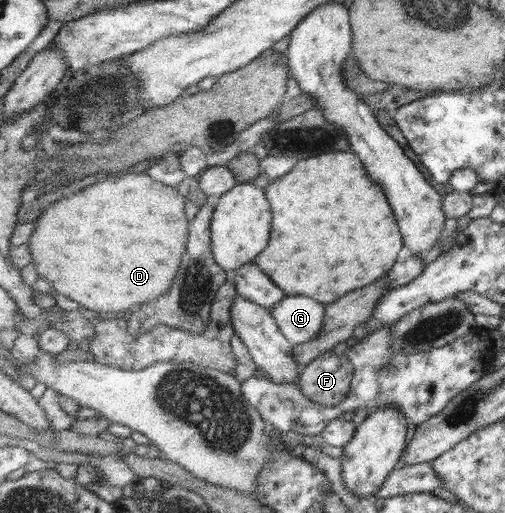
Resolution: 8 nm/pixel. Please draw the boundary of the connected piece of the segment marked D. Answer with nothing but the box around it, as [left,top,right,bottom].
[27,172,190,315]

